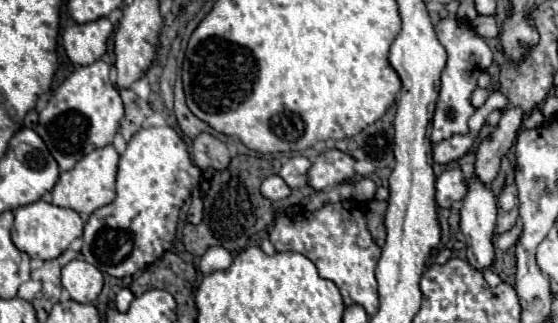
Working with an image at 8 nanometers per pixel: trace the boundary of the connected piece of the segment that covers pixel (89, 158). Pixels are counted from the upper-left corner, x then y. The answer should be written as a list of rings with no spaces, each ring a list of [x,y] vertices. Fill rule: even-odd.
[[[107,145],[103,149],[91,151],[85,155],[71,171],[63,171],[57,185],[53,187],[53,205],[57,207],[67,207],[77,213],[87,213],[91,215],[95,209],[109,205],[115,199],[115,175],[117,175],[117,163],[119,163],[119,153],[115,151],[113,145]]]

